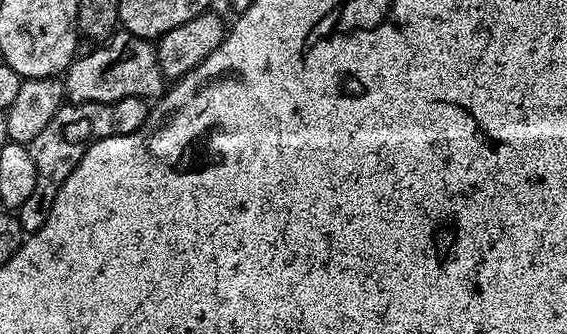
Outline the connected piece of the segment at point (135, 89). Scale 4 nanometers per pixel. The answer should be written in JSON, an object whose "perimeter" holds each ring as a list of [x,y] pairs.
{"perimeter":[[[120,29],[106,43],[91,50],[95,51],[89,52],[88,55],[80,54],[65,72],[65,95],[70,102],[112,103],[125,97],[138,97],[151,101],[164,94],[165,80],[155,56],[155,47],[148,40]]]}

